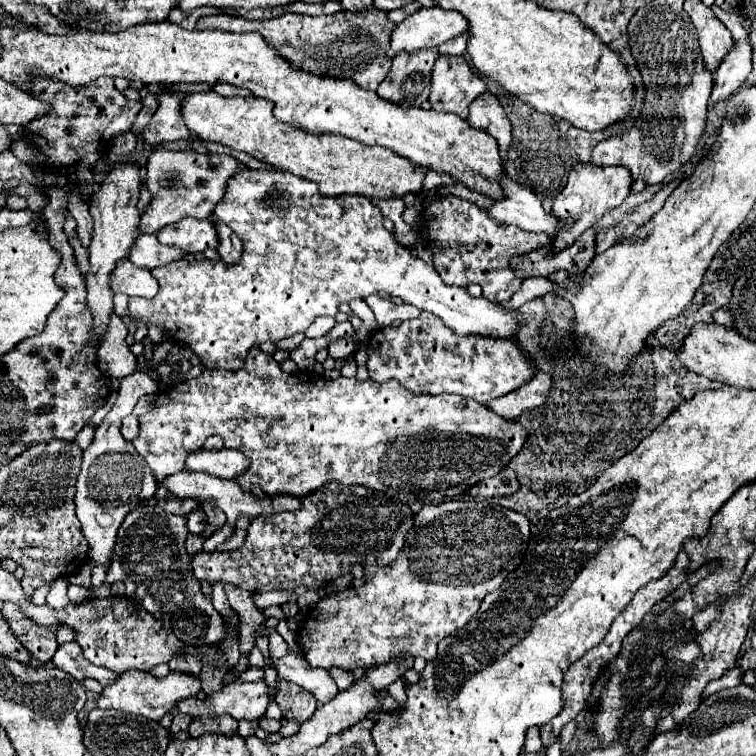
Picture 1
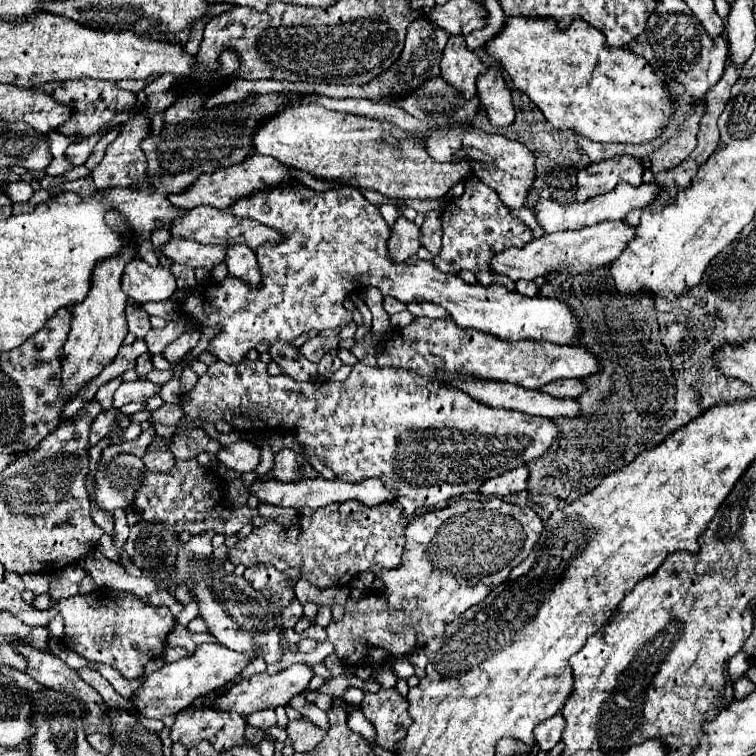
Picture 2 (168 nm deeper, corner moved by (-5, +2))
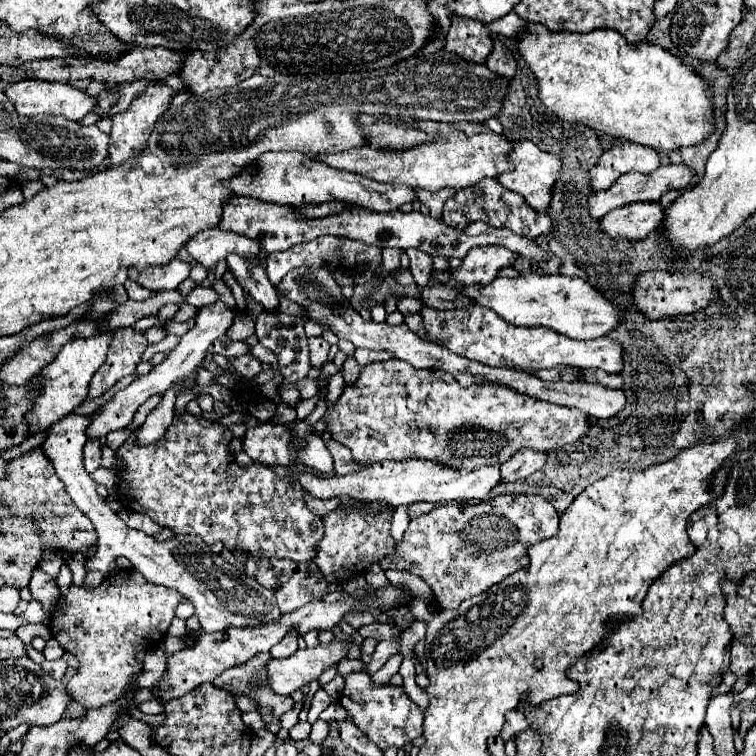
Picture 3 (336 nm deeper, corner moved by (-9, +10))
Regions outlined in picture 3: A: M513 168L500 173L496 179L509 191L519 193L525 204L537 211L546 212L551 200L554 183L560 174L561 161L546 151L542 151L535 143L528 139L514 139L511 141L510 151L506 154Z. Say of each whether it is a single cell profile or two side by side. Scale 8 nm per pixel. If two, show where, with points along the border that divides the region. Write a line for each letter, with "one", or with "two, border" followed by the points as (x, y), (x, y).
A: one

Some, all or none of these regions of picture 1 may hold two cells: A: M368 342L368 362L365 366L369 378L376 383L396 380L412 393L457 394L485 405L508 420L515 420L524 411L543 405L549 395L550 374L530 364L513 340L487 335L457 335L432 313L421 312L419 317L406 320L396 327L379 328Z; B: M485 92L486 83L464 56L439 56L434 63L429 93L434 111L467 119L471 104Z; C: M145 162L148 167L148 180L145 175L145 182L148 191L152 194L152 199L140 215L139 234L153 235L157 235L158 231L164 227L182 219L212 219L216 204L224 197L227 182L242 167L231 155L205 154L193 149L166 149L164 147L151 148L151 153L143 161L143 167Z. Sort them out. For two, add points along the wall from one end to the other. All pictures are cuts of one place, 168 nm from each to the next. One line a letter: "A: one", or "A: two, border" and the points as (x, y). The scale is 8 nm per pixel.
A: two, border (536, 367), (529, 379), (507, 393), (494, 397), (484, 404)
B: one
C: one

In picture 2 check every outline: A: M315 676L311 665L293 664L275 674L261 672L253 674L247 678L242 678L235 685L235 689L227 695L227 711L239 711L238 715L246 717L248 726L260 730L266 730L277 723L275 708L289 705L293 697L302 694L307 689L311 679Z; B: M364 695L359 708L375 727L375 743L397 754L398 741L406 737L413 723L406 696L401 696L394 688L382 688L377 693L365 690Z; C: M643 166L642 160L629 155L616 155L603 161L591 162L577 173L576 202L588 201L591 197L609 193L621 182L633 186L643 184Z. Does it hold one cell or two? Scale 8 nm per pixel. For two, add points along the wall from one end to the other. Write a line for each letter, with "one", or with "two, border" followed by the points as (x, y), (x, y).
A: two, border (273, 710), (271, 708), (261, 709), (252, 712), (246, 718)
B: one
C: one

